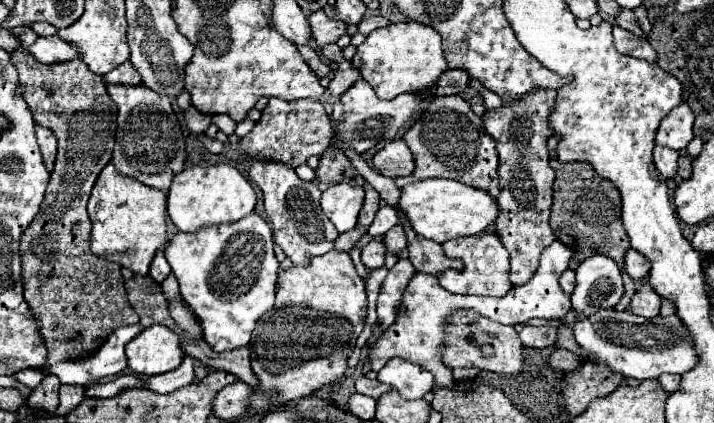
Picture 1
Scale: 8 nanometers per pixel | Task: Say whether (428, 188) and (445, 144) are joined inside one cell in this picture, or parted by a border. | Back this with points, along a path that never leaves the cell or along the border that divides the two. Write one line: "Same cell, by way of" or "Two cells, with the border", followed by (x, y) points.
Two cells, with the border (401, 188), (412, 182), (428, 178), (454, 179), (462, 184), (473, 186), (475, 189), (485, 190), (496, 200)

